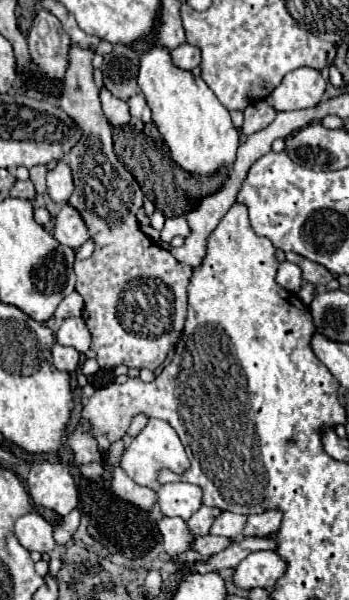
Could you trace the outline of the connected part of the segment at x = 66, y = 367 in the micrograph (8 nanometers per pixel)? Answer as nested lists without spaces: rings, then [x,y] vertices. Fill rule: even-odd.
[[[55,343],[53,345],[53,365],[55,365],[55,369],[59,369],[63,373],[75,375],[77,367],[79,367],[79,351]]]

